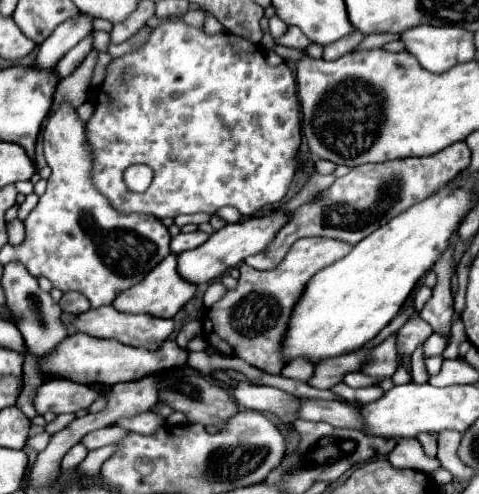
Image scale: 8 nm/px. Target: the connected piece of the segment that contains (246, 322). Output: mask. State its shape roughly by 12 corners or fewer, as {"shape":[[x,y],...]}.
{"shape":[[297,240],[279,266],[239,266],[211,306],[211,348],[269,374],[307,280],[351,252]]}

